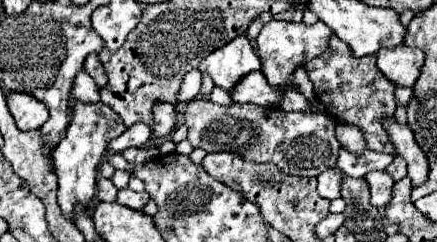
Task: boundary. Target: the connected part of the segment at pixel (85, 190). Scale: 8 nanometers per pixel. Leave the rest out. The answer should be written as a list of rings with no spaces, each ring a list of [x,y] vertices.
[[[76,102],[66,138],[52,152],[54,170],[58,176],[58,184],[60,184],[58,204],[62,208],[64,218],[68,218],[70,222],[74,222],[74,204],[80,204],[82,208],[90,208],[90,204],[96,196],[98,166],[102,164],[102,156],[108,152],[108,142],[126,130],[124,122],[116,115],[110,106],[106,106],[102,102],[98,102],[98,104]]]

